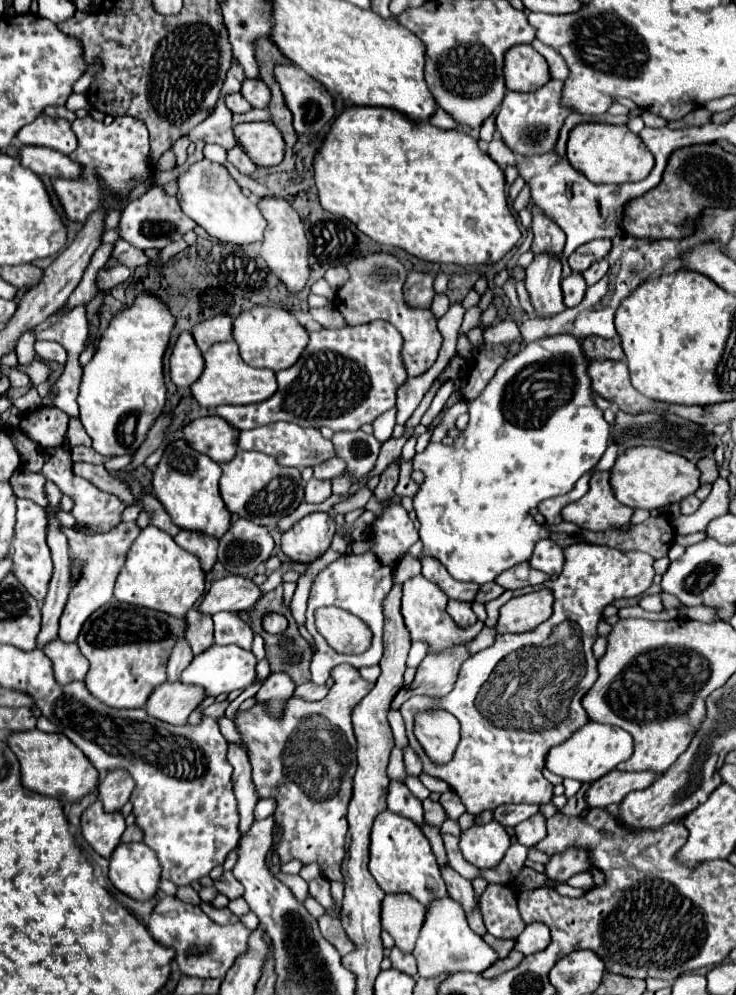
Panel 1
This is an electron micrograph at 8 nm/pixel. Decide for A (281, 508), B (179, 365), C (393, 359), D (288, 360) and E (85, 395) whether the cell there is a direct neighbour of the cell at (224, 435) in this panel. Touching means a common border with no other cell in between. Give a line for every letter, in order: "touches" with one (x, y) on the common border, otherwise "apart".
A: touches (231, 459)
B: apart
C: touches (227, 422)
D: apart
E: apart

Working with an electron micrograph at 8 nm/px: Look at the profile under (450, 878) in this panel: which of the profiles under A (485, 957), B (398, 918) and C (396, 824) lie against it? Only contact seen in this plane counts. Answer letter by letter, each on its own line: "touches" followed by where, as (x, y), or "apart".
A: touches (458, 903)
B: apart
C: touches (444, 882)

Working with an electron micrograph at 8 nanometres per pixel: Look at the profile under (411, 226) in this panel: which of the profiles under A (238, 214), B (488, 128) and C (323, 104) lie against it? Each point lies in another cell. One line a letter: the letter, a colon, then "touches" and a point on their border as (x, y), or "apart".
A: apart
B: touches (479, 144)
C: touches (330, 124)

